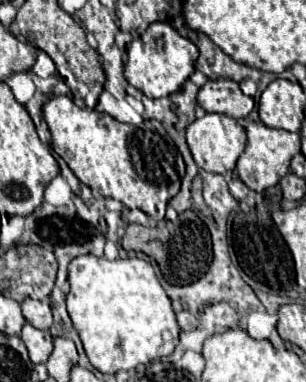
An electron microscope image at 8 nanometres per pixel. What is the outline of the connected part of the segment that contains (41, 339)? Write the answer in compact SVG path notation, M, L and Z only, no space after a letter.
M26 324L22 328L22 334L20 334L22 342L26 344L28 352L30 352L30 360L34 364L40 364L40 362L46 362L48 356L52 354L52 334L46 332L46 330L38 330L30 324Z

